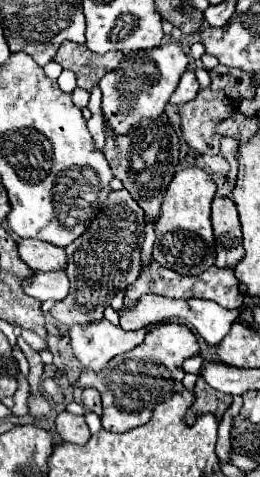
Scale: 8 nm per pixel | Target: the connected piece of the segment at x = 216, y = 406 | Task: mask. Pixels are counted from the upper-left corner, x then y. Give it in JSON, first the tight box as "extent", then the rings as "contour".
{"extent":[188,383,232,421],"contour":[[[196,383],[194,393],[196,393],[196,409],[190,411],[188,421],[194,421],[196,413],[212,413],[218,419],[222,419],[222,413],[232,403],[232,397],[230,395],[224,395],[224,393],[216,391],[216,389],[208,387],[206,383]]]}

